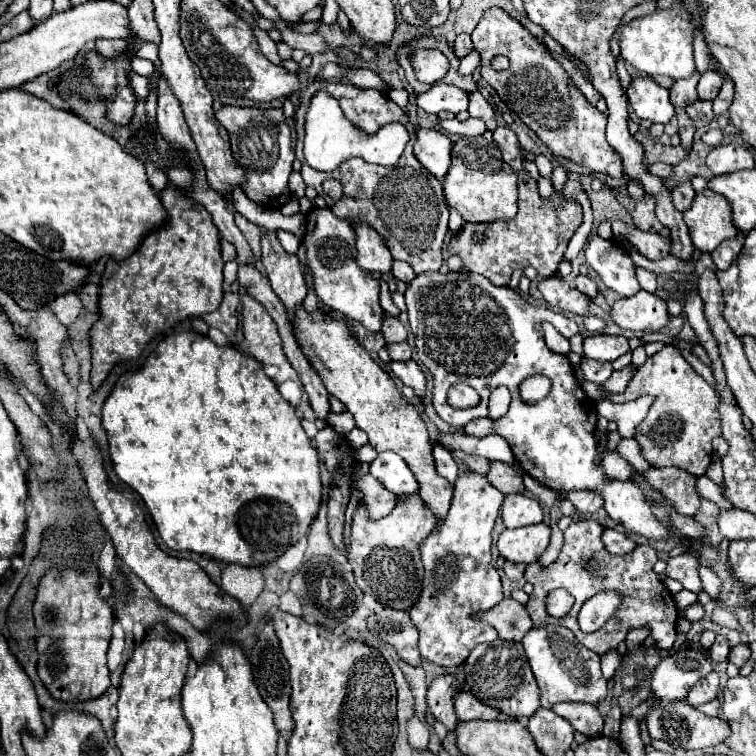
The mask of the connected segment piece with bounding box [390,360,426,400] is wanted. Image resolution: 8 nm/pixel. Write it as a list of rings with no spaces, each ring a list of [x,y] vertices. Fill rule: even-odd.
[[[392,362],[392,372],[394,376],[398,376],[406,386],[410,386],[414,390],[414,394],[422,400],[424,392],[426,392],[426,374],[422,372],[422,368],[414,362]]]

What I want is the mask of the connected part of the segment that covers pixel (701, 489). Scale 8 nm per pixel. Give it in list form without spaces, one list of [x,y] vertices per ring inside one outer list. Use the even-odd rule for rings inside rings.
[[[706,475],[697,477],[696,489],[702,497],[714,502],[720,510],[726,511],[733,508],[733,505],[724,497],[720,486]]]

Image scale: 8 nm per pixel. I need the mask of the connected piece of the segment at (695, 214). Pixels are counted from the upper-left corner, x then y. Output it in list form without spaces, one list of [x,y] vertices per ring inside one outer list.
[[[704,190],[694,196],[692,206],[684,212],[684,222],[688,224],[694,246],[708,254],[714,252],[722,240],[734,238],[738,232],[732,224],[728,202],[712,190]]]

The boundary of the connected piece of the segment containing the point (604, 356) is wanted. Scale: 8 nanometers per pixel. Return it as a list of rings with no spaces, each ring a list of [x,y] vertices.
[[[594,334],[586,336],[582,344],[582,358],[584,360],[600,360],[600,362],[614,362],[618,356],[630,350],[628,338],[624,336],[608,336],[608,334]]]

